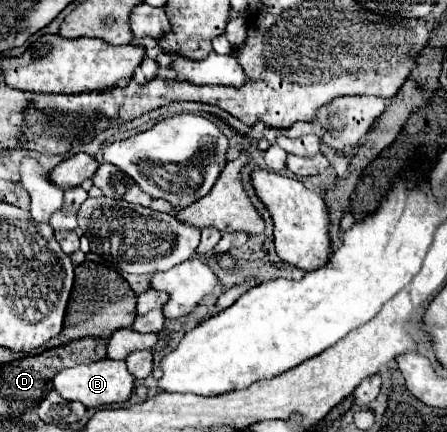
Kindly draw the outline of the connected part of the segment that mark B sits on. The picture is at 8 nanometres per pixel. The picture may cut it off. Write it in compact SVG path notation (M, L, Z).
M103 359L87 365L75 365L71 369L63 369L53 377L53 385L57 393L67 401L79 401L87 409L99 407L99 405L111 405L111 403L123 403L131 397L135 387L135 377L125 367L125 361L115 359Z

